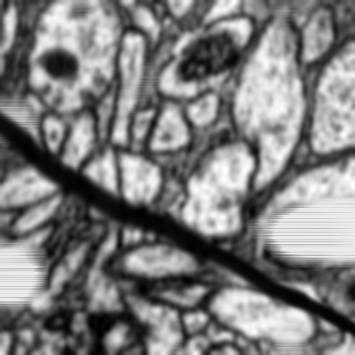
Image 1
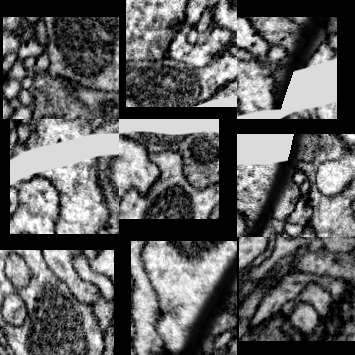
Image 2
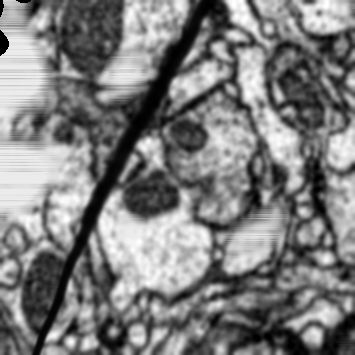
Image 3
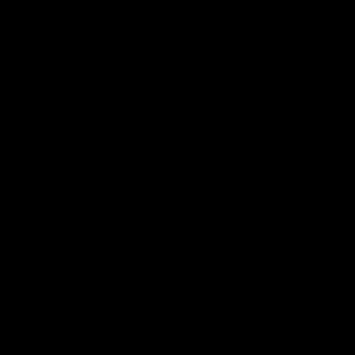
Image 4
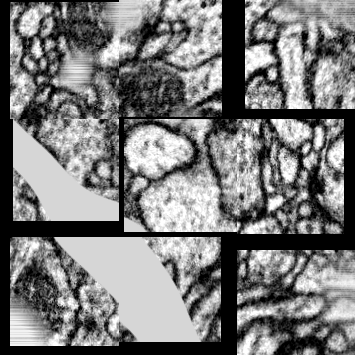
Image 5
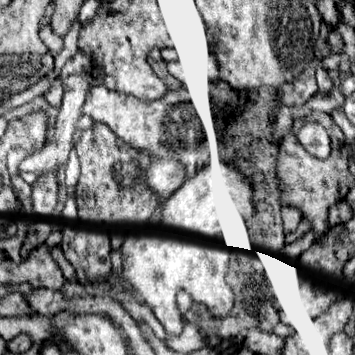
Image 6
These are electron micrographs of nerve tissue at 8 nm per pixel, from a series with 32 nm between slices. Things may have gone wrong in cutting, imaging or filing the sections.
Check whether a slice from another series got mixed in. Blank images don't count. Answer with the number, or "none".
1

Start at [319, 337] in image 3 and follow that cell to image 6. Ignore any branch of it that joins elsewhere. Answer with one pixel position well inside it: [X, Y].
[20, 344]

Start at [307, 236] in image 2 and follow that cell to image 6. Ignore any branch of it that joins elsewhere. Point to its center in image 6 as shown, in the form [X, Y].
[37, 235]

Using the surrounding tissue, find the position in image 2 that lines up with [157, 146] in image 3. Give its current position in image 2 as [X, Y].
[178, 161]

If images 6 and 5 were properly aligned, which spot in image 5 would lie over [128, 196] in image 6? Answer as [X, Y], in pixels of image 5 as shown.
[231, 140]

